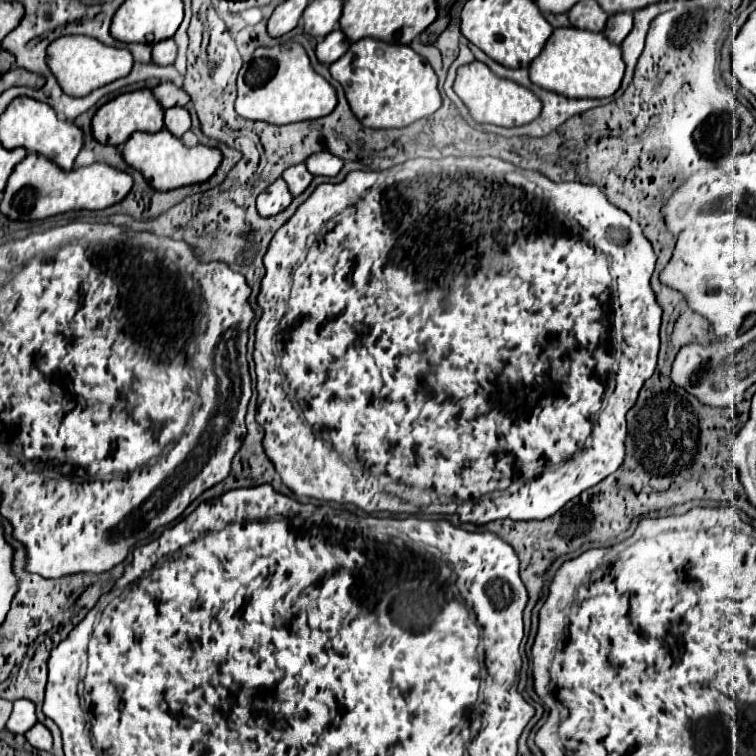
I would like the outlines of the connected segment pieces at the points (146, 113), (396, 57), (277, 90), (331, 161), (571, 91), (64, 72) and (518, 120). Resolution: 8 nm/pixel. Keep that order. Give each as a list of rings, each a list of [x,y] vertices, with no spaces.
[[[139,89],[131,93],[123,93],[111,101],[107,101],[103,107],[97,109],[91,121],[93,127],[93,137],[103,143],[103,145],[121,145],[131,137],[135,131],[145,131],[145,133],[157,133],[163,129],[163,107],[159,101],[153,97],[149,89]]]
[[[375,39],[355,41],[343,57],[329,65],[329,73],[343,85],[355,117],[371,129],[405,127],[433,115],[441,107],[435,71],[421,55],[405,45],[381,43]]]
[[[287,41],[277,47],[259,47],[251,61],[243,65],[237,77],[235,111],[243,119],[265,121],[271,125],[287,125],[305,119],[319,119],[329,115],[337,105],[335,89],[313,71],[305,49]]]
[[[321,151],[321,153],[309,155],[307,161],[305,161],[305,167],[309,169],[311,175],[327,175],[327,177],[333,177],[343,167],[343,159],[331,155],[329,151]]]
[[[577,27],[555,29],[547,39],[547,45],[529,65],[529,79],[547,91],[555,91],[563,97],[573,99],[595,99],[611,97],[623,79],[625,63],[621,59],[621,49],[607,41],[603,33],[591,33]]]
[[[67,35],[55,39],[47,49],[47,67],[55,75],[59,87],[71,97],[85,97],[91,91],[129,75],[133,67],[133,57],[127,49],[107,47],[85,35]]]
[[[479,61],[467,63],[457,69],[457,79],[453,83],[453,91],[465,103],[465,107],[469,109],[469,115],[477,123],[515,127],[515,125],[527,125],[527,123],[535,121],[541,113],[541,101],[533,91],[523,89],[523,85],[515,85],[515,81],[495,77],[491,73],[491,69],[487,69],[487,65],[479,63]]]

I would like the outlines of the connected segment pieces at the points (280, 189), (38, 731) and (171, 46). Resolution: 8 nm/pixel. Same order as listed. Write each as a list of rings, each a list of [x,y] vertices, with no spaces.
[[[275,179],[263,193],[257,197],[257,213],[261,217],[271,217],[281,213],[293,201],[291,193],[287,193],[287,185],[283,179]]]
[[[35,723],[33,729],[29,729],[29,731],[25,733],[25,737],[27,737],[27,741],[29,741],[33,747],[37,747],[37,749],[51,751],[51,747],[53,747],[53,737],[51,737],[49,729],[47,729],[43,723]]]
[[[165,39],[153,45],[153,53],[151,53],[151,61],[155,65],[171,65],[177,57],[177,45],[173,39]]]

